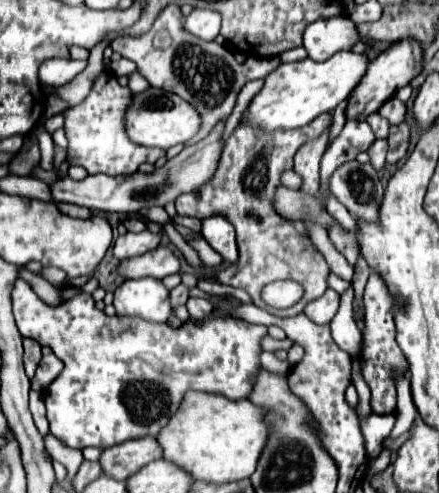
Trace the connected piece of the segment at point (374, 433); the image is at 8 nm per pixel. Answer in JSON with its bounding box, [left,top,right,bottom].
[360,414,396,458]

